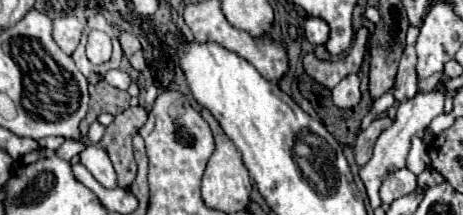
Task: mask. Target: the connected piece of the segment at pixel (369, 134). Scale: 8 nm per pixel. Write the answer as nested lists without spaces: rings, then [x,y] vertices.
[[[380,116],[376,118],[366,130],[362,130],[356,138],[356,146],[354,146],[354,156],[356,156],[356,164],[358,166],[364,166],[368,160],[370,160],[370,154],[372,154],[372,148],[374,148],[374,142],[376,138],[392,124],[392,120],[388,116]]]

